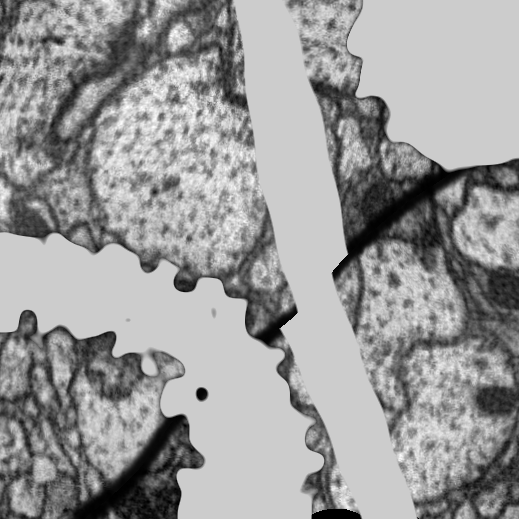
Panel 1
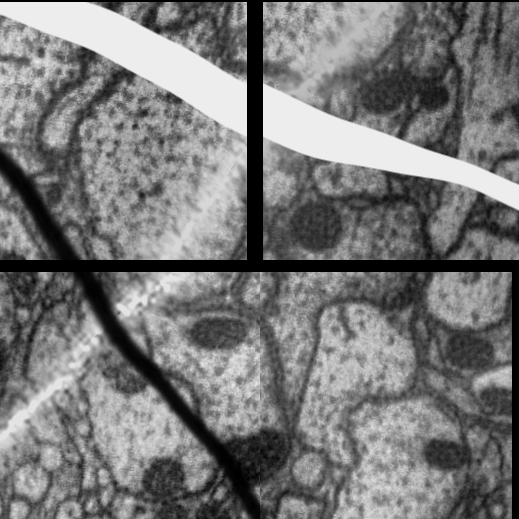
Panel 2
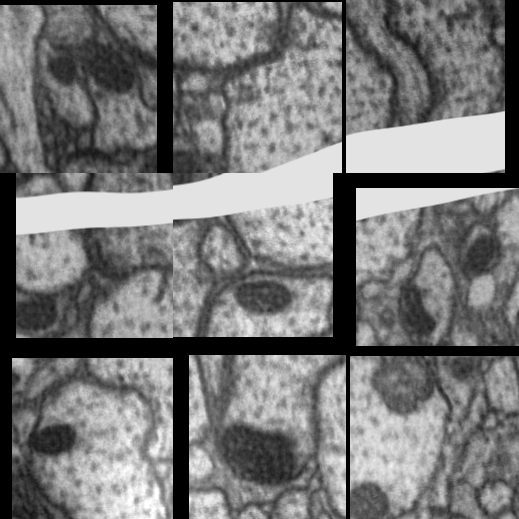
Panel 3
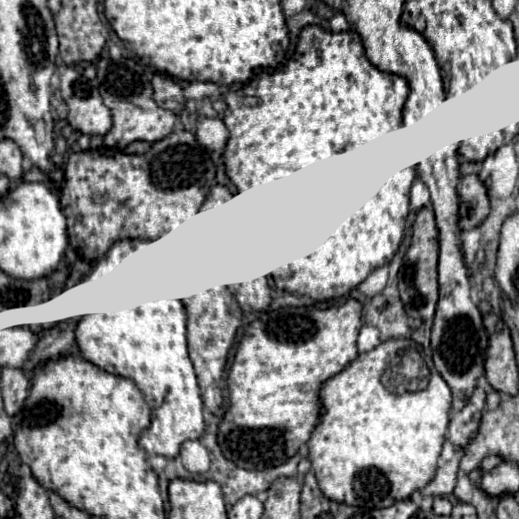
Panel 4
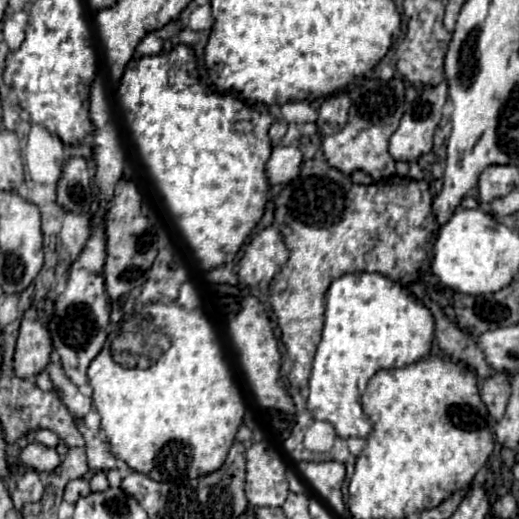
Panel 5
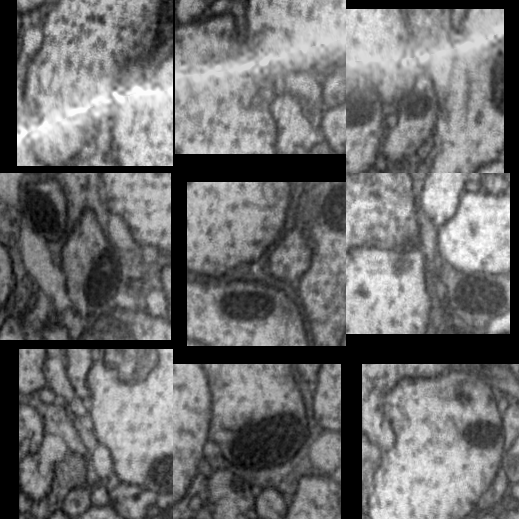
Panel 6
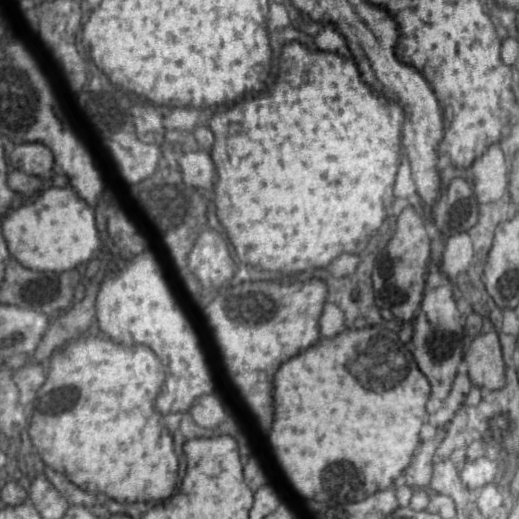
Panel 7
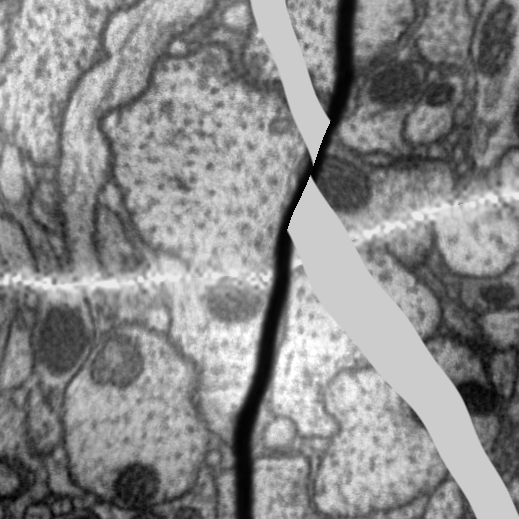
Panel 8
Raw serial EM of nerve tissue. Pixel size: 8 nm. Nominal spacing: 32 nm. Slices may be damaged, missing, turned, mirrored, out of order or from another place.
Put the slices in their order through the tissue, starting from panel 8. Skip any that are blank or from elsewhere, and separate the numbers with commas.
8, 4, 5, 7, 3, 2, 1, 6

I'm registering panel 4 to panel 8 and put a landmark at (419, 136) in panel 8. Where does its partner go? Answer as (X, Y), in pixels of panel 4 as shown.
(98, 128)

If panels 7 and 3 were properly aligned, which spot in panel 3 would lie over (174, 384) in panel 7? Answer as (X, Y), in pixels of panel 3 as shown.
(162, 432)

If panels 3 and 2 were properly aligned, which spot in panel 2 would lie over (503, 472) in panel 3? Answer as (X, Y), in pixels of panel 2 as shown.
(23, 454)

